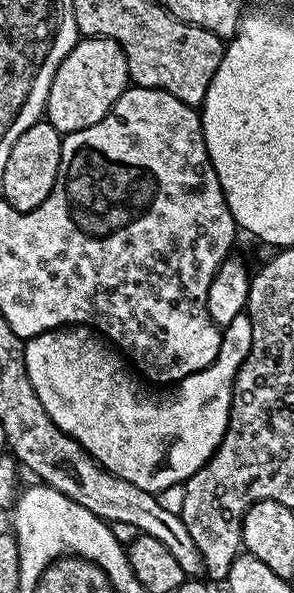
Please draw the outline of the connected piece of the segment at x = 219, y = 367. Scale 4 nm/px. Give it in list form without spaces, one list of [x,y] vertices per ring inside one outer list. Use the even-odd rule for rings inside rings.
[[[243,313],[235,316],[235,320],[231,320],[231,324],[227,324],[221,330],[221,351],[217,353],[216,360],[206,370],[200,370],[191,376],[182,378],[180,382],[170,385],[168,388],[150,388],[140,377],[133,378],[134,371],[127,365],[126,359],[104,337],[98,336],[88,326],[74,324],[59,330],[48,330],[39,336],[28,339],[25,342],[25,367],[27,368],[27,376],[47,412],[47,416],[51,416],[51,420],[64,434],[76,440],[104,470],[110,470],[115,476],[127,480],[127,484],[135,484],[135,488],[143,488],[143,492],[158,495],[163,488],[184,484],[192,474],[199,472],[199,468],[203,468],[206,460],[216,452],[217,445],[223,440],[225,429],[229,423],[229,409],[233,403],[233,381],[237,375],[237,369],[241,367],[247,356],[247,352],[251,352],[251,320],[248,313]]]

